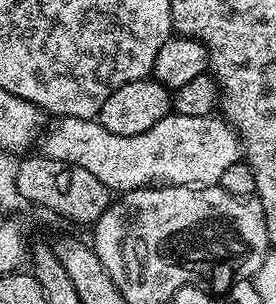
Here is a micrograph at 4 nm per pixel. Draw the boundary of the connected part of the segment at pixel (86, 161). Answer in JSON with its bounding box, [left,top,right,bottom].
[41,114,244,194]

